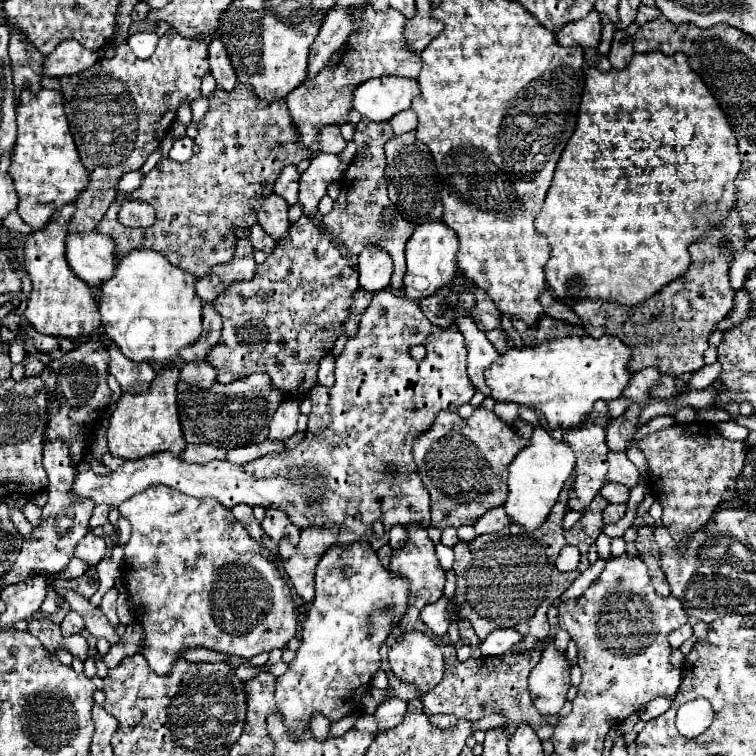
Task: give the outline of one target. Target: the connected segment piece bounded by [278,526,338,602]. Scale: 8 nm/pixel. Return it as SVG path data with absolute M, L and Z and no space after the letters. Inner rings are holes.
M310 526L300 532L298 546L292 546L288 538L278 542L278 552L284 564L284 570L296 588L296 592L310 602L314 598L314 570L322 554L338 542L336 526L318 528Z

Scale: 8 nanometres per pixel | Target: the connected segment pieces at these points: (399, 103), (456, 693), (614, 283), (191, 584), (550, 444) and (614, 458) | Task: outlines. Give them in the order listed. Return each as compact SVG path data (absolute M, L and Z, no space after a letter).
M380 76L380 78L372 78L364 84L360 84L354 90L354 108L368 120L374 122L382 122L382 120L390 120L394 114L408 110L412 106L412 100L420 96L420 86L418 80L414 78L404 78L404 76Z
M444 648L444 658L446 658L446 668L444 668L444 678L428 692L418 694L418 698L424 704L426 716L436 716L436 714L454 714L456 718L466 718L466 720L480 720L492 712L500 712L506 716L506 734L512 736L512 730L520 722L528 722L540 740L548 740L554 732L554 726L558 724L558 716L548 716L544 718L538 714L538 710L532 704L530 690L528 690L528 674L540 660L540 650L524 650L520 654L514 654L508 650L502 656L482 656L478 660L470 658L468 662L458 662L456 650Z
M646 52L646 54L634 54L630 64L624 70L610 70L610 72L600 72L598 68L588 68L586 70L586 88L582 94L580 102L580 112L578 112L578 124L576 130L564 148L560 162L556 164L554 180L548 188L546 202L542 206L542 212L538 214L536 220L536 230L542 232L552 248L552 256L546 264L546 280L552 286L556 298L564 300L578 300L578 298L588 298L588 300L606 300L606 302L620 302L620 304L636 304L642 302L644 298L656 294L664 284L680 278L688 270L688 246L692 242L698 242L702 236L706 236L708 228L718 224L720 216L732 206L736 200L734 194L734 178L740 170L740 158L738 158L738 146L734 132L720 110L718 102L714 96L706 90L704 82L700 76L688 66L688 60L682 52L676 52L672 56L666 56L662 52Z
M150 486L148 490L128 498L124 504L118 506L118 510L132 524L132 536L130 536L126 548L124 548L124 574L126 574L124 584L126 584L126 590L130 594L136 620L144 630L144 640L142 640L140 654L148 660L150 668L156 674L160 674L160 676L170 674L176 660L188 648L208 648L208 650L214 650L214 652L224 652L224 654L234 654L234 656L246 658L246 656L256 656L256 654L266 652L266 650L284 648L288 644L288 640L294 638L294 634L296 634L296 606L294 606L294 600L292 600L292 588L290 588L290 584L288 584L288 580L282 572L280 560L266 546L262 546L258 540L254 540L244 530L244 526L240 526L240 522L236 522L236 518L232 518L232 514L228 514L228 508L220 506L218 502L200 502L200 500L196 500L192 496L186 496L186 494L180 494L180 492L176 492L168 486Z
M540 424L534 426L530 444L522 448L512 460L512 464L508 466L510 494L508 494L508 500L504 502L504 510L508 512L508 516L524 528L530 528L530 530L538 528L550 514L552 506L556 504L558 494L564 488L564 482L568 480L574 466L576 466L576 456L570 444L566 444L564 440L560 442L554 440L544 426Z
M610 452L608 464L610 464L608 478L606 478L608 482L620 482L628 490L632 490L638 484L638 480L640 480L638 468L626 458L626 452Z

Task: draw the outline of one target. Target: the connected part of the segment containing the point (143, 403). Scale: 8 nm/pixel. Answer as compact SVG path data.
M170 366L164 368L154 380L148 392L144 394L122 394L118 398L116 410L112 412L110 426L108 426L108 450L116 458L124 460L138 460L148 454L156 452L172 452L182 456L186 440L180 428L178 416L178 402L176 402L176 384L178 384L180 368Z

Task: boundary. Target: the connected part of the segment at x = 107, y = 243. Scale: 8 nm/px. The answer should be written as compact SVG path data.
M100 232L70 234L66 238L66 258L70 268L92 286L100 286L114 276L118 262L114 248L116 244L112 238Z

